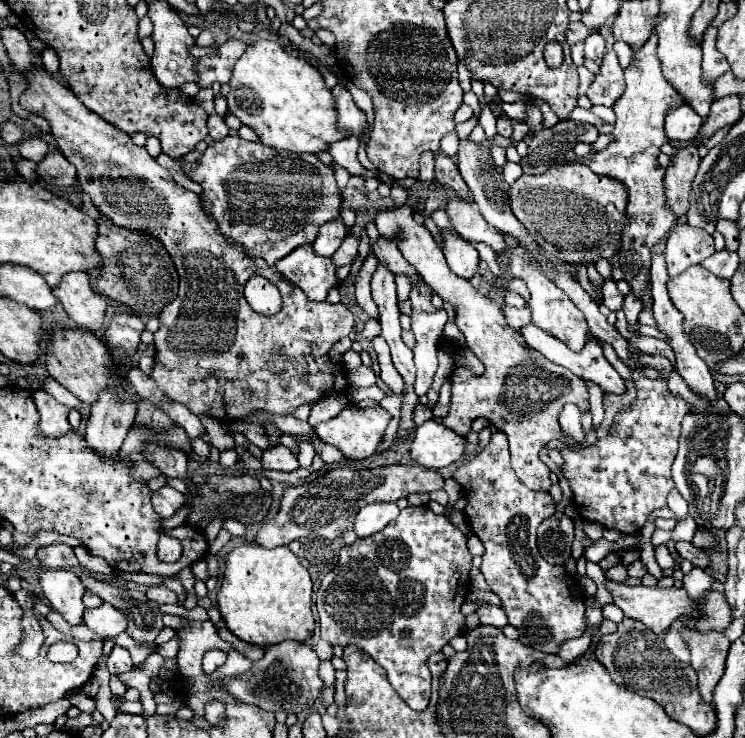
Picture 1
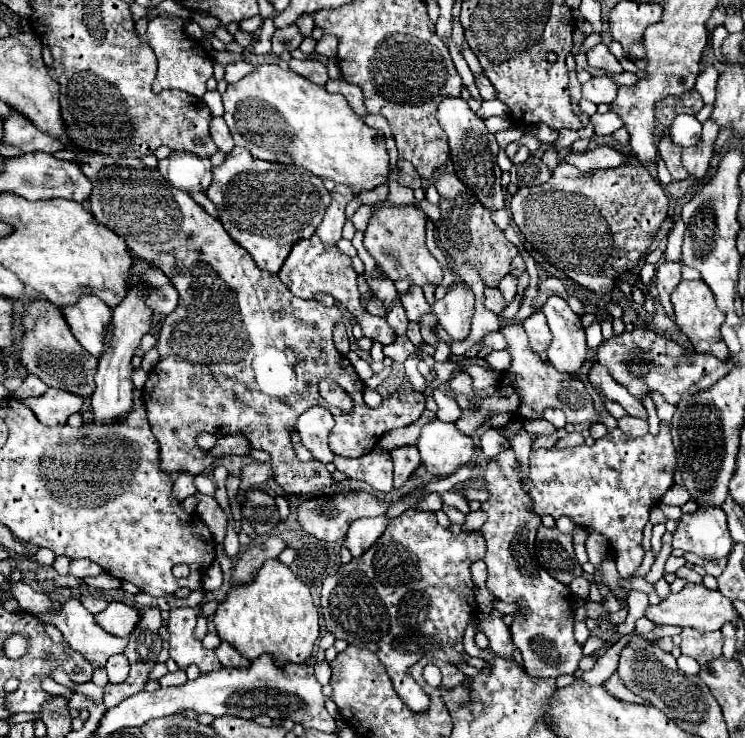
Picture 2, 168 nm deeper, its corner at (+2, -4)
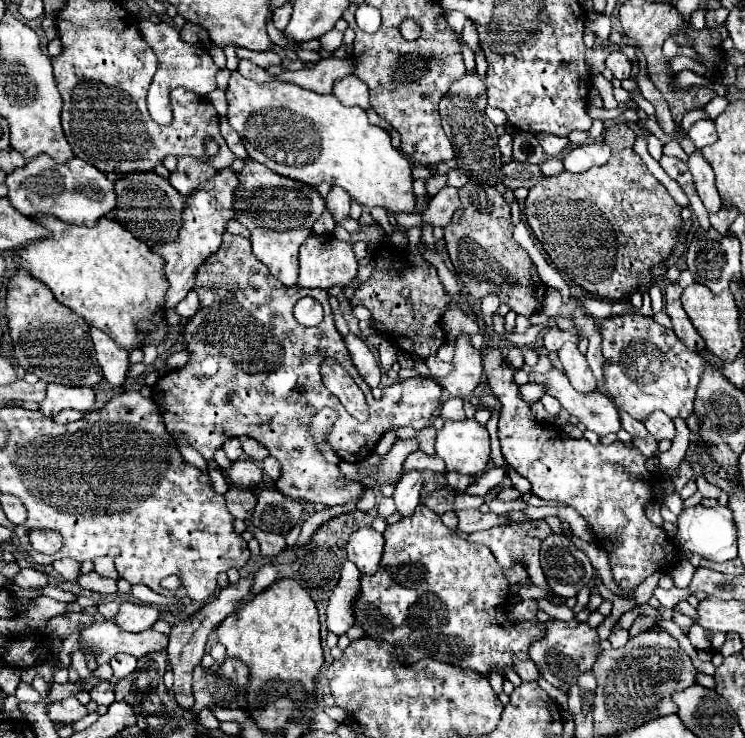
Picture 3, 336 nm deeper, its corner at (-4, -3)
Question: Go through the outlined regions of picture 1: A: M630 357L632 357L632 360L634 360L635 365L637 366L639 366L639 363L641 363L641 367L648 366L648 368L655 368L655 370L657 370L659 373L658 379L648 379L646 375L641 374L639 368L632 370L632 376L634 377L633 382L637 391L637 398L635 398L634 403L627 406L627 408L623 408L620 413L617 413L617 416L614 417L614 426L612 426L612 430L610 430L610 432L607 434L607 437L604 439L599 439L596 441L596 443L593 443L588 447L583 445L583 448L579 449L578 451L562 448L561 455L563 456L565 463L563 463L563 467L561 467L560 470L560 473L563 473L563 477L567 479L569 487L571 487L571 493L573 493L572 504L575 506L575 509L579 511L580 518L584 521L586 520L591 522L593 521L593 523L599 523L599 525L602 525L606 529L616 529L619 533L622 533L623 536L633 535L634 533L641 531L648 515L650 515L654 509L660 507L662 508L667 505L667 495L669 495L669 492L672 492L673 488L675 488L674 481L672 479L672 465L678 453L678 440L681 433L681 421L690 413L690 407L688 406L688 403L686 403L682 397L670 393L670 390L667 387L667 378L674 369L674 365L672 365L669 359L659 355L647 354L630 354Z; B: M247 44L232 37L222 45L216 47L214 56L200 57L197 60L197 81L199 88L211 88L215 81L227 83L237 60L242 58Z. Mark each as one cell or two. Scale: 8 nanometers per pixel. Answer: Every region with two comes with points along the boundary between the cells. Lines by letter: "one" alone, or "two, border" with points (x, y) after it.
A: one
B: one

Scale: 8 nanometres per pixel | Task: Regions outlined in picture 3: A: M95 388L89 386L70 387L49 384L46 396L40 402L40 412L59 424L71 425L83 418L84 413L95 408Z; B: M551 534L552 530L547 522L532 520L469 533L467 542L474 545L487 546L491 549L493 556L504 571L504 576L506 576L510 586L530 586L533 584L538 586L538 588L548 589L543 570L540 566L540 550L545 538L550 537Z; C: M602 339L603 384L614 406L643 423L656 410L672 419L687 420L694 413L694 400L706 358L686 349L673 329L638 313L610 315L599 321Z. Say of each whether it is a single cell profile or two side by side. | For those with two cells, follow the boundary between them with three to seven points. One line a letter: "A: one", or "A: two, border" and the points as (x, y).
A: two, border (83, 413), (78, 409), (67, 407), (52, 417)
B: two, border (504, 571), (514, 563), (521, 562), (532, 583)
C: one

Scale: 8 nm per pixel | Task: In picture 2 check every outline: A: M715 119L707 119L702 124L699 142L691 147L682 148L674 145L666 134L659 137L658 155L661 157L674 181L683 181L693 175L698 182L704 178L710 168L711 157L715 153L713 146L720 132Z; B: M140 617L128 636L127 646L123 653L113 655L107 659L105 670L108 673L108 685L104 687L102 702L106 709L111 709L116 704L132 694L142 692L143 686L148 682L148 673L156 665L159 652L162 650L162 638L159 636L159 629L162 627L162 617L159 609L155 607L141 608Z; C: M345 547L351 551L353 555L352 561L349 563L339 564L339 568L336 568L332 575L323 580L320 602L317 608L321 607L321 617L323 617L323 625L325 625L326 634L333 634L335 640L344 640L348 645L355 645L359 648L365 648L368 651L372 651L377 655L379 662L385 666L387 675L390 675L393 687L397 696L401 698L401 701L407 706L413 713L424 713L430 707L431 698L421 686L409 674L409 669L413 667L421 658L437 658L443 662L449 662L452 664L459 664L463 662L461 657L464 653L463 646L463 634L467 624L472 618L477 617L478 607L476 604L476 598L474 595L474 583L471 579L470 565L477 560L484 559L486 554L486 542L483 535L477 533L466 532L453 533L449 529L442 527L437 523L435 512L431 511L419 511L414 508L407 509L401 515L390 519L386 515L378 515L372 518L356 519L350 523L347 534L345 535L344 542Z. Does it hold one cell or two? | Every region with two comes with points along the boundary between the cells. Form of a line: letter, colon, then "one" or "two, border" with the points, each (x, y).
A: two, border (682, 148), (681, 161), (684, 168), (690, 174)
B: two, border (123, 652), (129, 662), (128, 675), (120, 683), (108, 684)
C: two, border (390, 519), (385, 530), (361, 554), (354, 558)

